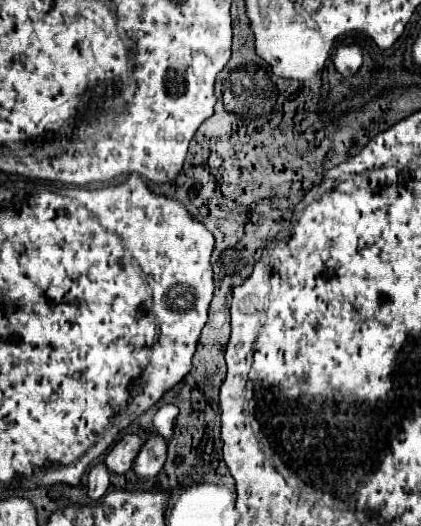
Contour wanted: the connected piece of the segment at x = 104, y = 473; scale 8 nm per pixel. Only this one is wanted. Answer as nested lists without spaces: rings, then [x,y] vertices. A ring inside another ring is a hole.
[[[105,463],[95,465],[89,471],[89,481],[87,481],[87,497],[91,501],[99,501],[109,487],[109,471],[105,469]]]

